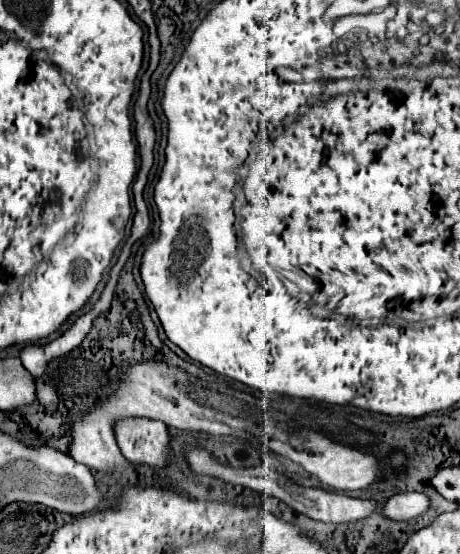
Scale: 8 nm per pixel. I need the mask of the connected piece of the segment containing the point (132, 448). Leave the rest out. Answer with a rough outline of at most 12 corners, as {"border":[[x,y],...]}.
{"border":[[120,418],[120,452],[134,464],[168,466],[160,420]]}

